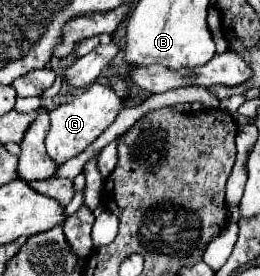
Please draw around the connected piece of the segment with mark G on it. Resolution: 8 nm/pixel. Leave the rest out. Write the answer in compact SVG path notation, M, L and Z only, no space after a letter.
M94 83L86 87L84 93L72 97L68 103L62 103L60 107L52 109L50 111L50 131L44 141L48 157L54 159L54 163L62 165L68 159L76 157L78 153L82 153L100 133L104 133L104 129L108 129L108 125L112 125L112 121L116 119L122 107L124 107L124 101L108 85Z

